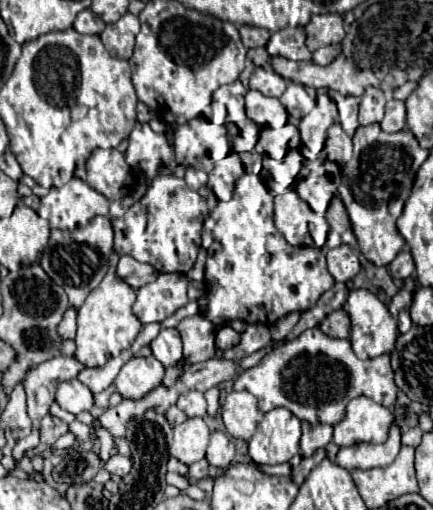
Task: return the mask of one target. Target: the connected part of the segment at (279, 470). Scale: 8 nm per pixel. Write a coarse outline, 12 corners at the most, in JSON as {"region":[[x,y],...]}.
{"region":[[288,462],[274,466],[260,465],[260,471],[268,475],[290,476]]}

